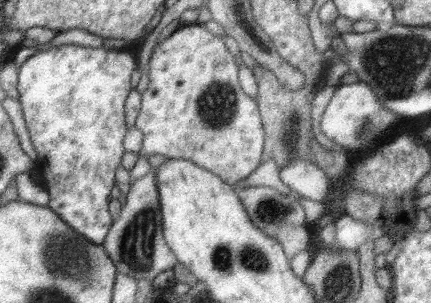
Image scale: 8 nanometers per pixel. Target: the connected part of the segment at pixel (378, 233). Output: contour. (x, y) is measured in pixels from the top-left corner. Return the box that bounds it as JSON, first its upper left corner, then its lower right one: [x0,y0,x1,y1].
[334,213,387,250]

